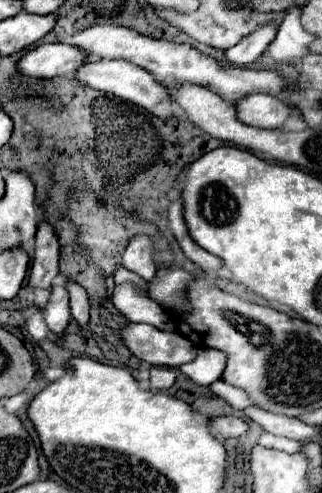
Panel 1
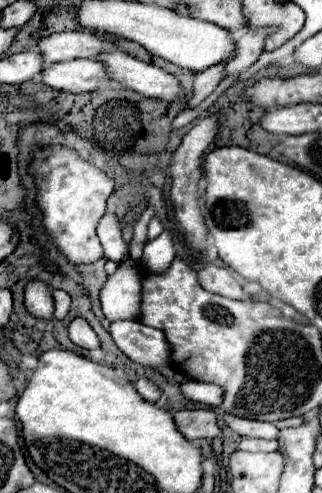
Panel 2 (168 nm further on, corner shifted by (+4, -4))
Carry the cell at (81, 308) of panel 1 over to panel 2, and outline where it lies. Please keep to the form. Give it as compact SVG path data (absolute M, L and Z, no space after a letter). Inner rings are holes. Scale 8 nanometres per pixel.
M74 318L68 326L68 334L70 334L70 340L80 346L80 348L86 348L86 350L94 350L100 346L100 340L98 336L94 334L94 330L90 328L90 324L84 320L84 318Z

